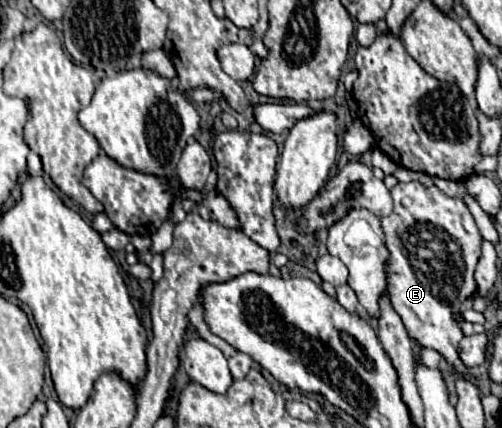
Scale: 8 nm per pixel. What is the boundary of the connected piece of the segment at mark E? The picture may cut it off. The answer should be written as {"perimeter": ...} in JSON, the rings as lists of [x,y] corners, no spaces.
{"perimeter":[[[418,182],[398,184],[391,191],[394,202],[392,214],[380,218],[384,236],[386,236],[386,248],[390,252],[386,260],[386,274],[388,274],[388,296],[392,300],[394,310],[400,314],[408,334],[412,340],[422,344],[424,348],[438,350],[448,364],[458,372],[458,376],[466,374],[466,366],[458,358],[458,342],[462,340],[462,330],[454,322],[454,314],[458,314],[460,302],[470,298],[476,292],[476,280],[474,270],[480,260],[480,232],[476,228],[476,222],[466,208],[466,204],[460,198],[450,198],[440,188],[430,186],[424,188]]]}

